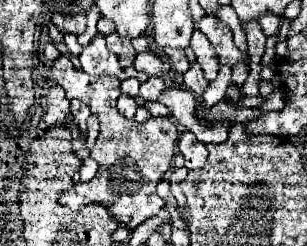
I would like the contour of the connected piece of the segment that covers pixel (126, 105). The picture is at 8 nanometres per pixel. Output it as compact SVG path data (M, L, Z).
M121 94L119 100L117 100L117 110L119 110L119 114L123 114L125 118L133 118L133 116L135 116L135 110L137 110L135 98L131 98L131 96L127 96L127 94Z

